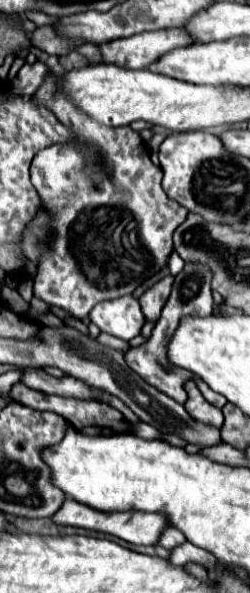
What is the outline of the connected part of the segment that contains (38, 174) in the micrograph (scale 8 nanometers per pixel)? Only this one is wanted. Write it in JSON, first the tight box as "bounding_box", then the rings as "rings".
{"bounding_box":[31,71,187,319],"rings":[[[49,71],[43,85],[33,95],[43,107],[67,125],[77,141],[97,145],[107,161],[105,175],[87,167],[75,143],[51,145],[41,149],[31,163],[31,183],[51,213],[55,231],[49,251],[41,257],[33,279],[35,297],[53,307],[61,307],[85,319],[91,309],[105,299],[131,295],[147,279],[157,275],[173,251],[173,231],[187,219],[187,209],[167,197],[161,187],[163,171],[149,159],[137,131],[131,127],[105,127],[79,111],[65,97],[59,79]]]}

